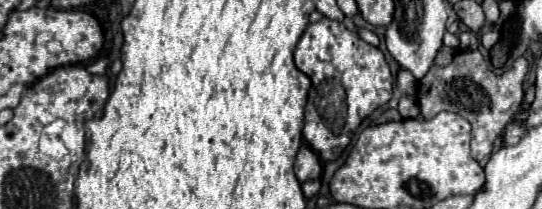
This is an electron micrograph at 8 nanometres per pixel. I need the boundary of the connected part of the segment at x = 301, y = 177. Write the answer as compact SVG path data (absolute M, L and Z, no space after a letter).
M302 145L296 161L294 161L294 173L298 177L298 181L310 181L310 179L318 179L322 173L322 163L318 159L318 155L308 147Z

